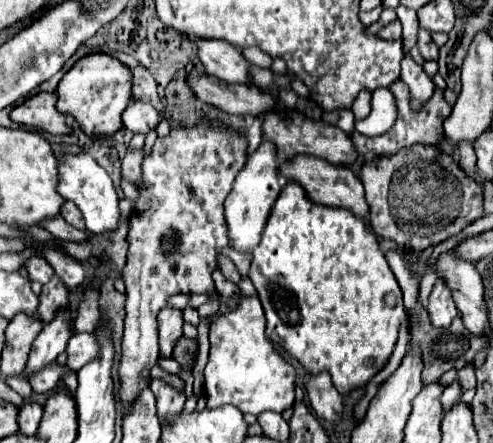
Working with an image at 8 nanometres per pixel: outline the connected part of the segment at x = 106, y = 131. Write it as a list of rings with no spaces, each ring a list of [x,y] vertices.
[[[88,54],[64,74],[56,96],[58,112],[74,116],[86,136],[114,136],[122,128],[122,112],[132,100],[132,74],[120,60],[108,54]]]

